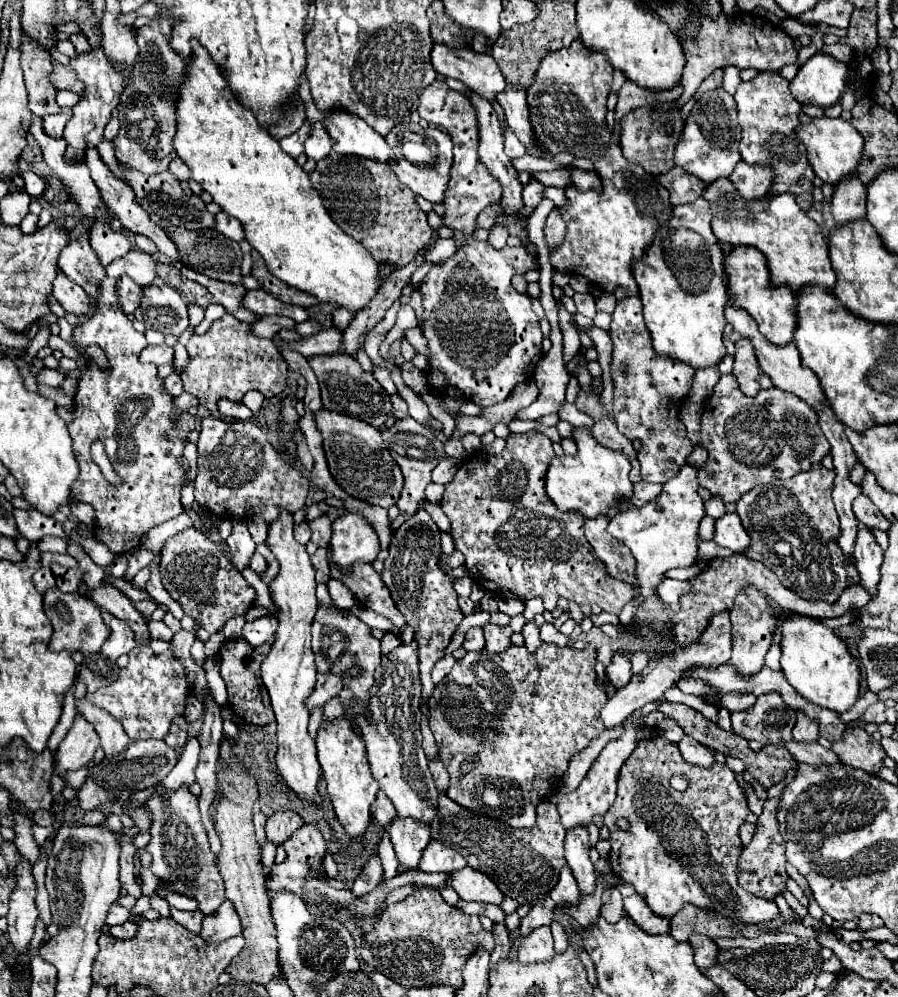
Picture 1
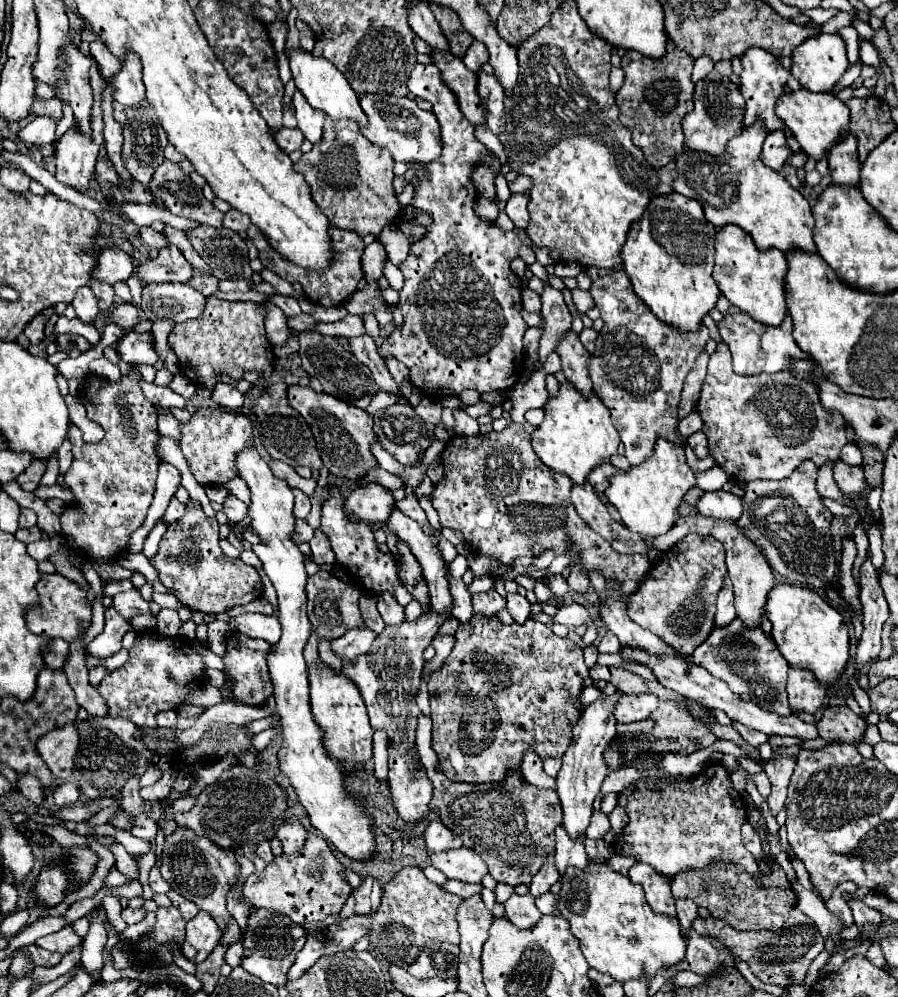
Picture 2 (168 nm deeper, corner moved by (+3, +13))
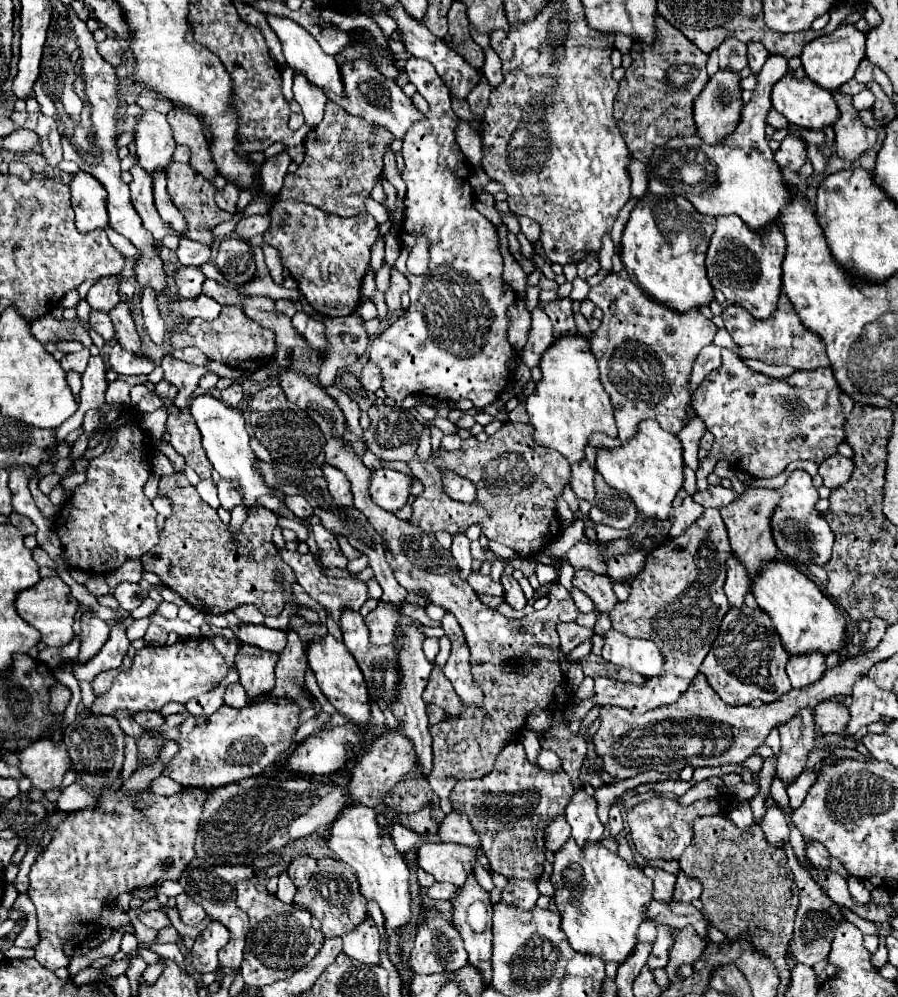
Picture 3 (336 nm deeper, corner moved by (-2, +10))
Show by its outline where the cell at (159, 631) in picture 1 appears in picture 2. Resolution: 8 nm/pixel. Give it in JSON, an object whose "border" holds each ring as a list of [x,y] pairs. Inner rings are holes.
{"border":[[[136,588],[126,590],[126,592],[120,592],[120,594],[116,594],[112,600],[114,600],[114,608],[120,610],[120,614],[122,614],[124,618],[132,618],[132,616],[136,616],[136,614],[150,612],[148,602],[144,602],[144,598],[140,596],[140,592],[138,592]]]}

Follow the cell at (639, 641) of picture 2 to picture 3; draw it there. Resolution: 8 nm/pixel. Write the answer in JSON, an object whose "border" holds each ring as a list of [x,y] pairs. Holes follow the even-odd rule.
{"border":[[[581,569],[573,577],[573,585],[583,591],[589,599],[593,599],[595,609],[601,613],[609,613],[617,605],[617,597],[607,575],[597,575],[589,569]]]}

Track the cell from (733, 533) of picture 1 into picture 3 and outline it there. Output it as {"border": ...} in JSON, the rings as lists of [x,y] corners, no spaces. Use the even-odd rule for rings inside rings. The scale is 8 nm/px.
{"border":[[[709,485],[705,491],[699,491],[693,499],[703,505],[705,509],[721,509],[721,507],[727,507],[729,503],[733,503],[739,495],[733,491],[733,489],[725,489],[723,485]]]}

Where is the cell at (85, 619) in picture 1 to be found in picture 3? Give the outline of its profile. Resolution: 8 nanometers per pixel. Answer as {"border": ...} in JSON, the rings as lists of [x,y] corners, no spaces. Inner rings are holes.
{"border":[[[49,577],[49,579],[41,579],[35,587],[31,587],[29,591],[21,591],[17,595],[17,613],[33,627],[37,627],[37,631],[41,633],[41,641],[47,647],[63,647],[67,645],[75,633],[73,633],[73,621],[75,621],[75,613],[79,611],[79,601],[71,595],[69,585],[65,585],[61,581],[61,577]]]}

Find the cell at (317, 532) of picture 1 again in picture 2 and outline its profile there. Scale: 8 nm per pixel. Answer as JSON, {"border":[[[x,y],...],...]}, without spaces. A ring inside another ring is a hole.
{"border":[[[296,520],[296,544],[308,542],[312,538],[312,534],[314,534],[314,530],[304,520]]]}

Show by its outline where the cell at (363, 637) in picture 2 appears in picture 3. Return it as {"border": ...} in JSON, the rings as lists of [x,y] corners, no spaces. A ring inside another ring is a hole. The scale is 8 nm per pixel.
{"border":[[[379,603],[379,607],[365,617],[365,625],[369,629],[369,643],[389,645],[393,631],[397,629],[397,617],[399,611],[393,609],[393,605]]]}

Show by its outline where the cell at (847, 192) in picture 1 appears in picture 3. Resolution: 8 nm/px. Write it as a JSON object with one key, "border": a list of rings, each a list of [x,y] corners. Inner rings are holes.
{"border":[[[839,91],[833,93],[835,95],[835,101],[839,105],[839,111],[841,111],[841,117],[837,121],[835,127],[835,155],[843,161],[849,161],[849,163],[857,163],[857,159],[869,149],[875,145],[877,141],[877,131],[873,131],[871,127],[867,127],[853,103],[851,103],[851,97],[847,95],[841,95]]]}

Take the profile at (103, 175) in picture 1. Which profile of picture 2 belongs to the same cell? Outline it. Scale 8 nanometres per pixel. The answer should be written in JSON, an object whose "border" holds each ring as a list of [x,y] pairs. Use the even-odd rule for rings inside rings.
{"border":[[[168,246],[159,251],[158,258],[144,262],[138,270],[142,286],[152,282],[188,282],[194,276],[194,268],[180,254],[176,246]]]}

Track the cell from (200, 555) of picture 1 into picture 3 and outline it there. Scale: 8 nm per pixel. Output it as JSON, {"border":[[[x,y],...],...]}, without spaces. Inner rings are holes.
{"border":[[[185,475],[161,479],[159,493],[171,497],[173,515],[165,521],[161,541],[153,551],[143,555],[145,571],[153,571],[169,589],[179,593],[203,615],[223,615],[245,603],[259,607],[263,615],[279,615],[287,601],[295,603],[291,597],[291,585],[295,583],[293,569],[283,563],[273,543],[277,517],[273,517],[269,509],[247,513],[253,517],[247,517],[243,529],[233,535],[227,525],[221,523],[217,511],[199,497],[195,487],[189,485]],[[233,541],[239,541],[241,547],[235,549]],[[275,569],[285,575],[285,589],[273,579]]]}

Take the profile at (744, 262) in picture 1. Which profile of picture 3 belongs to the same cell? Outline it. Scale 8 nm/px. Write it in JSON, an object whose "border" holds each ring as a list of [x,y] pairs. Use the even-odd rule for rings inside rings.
{"border":[[[737,215],[717,217],[717,229],[707,251],[707,277],[727,301],[741,305],[753,317],[765,321],[777,311],[781,295],[781,263],[785,259],[785,237],[779,227],[765,233],[751,231]]]}

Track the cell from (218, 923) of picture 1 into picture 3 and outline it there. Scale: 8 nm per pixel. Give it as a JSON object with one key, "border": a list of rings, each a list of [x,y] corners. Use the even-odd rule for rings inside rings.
{"border":[[[211,921],[205,931],[199,933],[195,939],[195,945],[191,949],[193,955],[193,967],[199,973],[209,973],[217,969],[217,951],[229,941],[229,931],[221,925]]]}

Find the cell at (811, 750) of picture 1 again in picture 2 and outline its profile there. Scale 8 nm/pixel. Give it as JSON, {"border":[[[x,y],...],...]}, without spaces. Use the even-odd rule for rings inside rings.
{"border":[[[622,646],[620,648],[620,654],[630,660],[630,662],[636,662],[636,664],[642,664],[646,668],[650,668],[656,676],[656,680],[668,688],[668,690],[674,690],[690,700],[696,700],[698,704],[702,704],[704,708],[716,708],[716,710],[722,710],[726,712],[732,720],[752,728],[752,730],[760,730],[768,736],[798,736],[798,738],[804,738],[804,740],[812,740],[812,738],[818,738],[818,730],[814,724],[806,724],[802,722],[796,714],[790,714],[790,716],[778,716],[778,714],[772,714],[768,710],[762,710],[758,708],[754,702],[742,702],[742,698],[738,694],[734,694],[728,686],[724,686],[722,680],[714,678],[708,670],[704,670],[702,666],[694,666],[690,662],[684,662],[684,658],[660,658],[656,654],[648,654],[646,650],[640,650],[640,648],[634,648],[634,646]]]}

